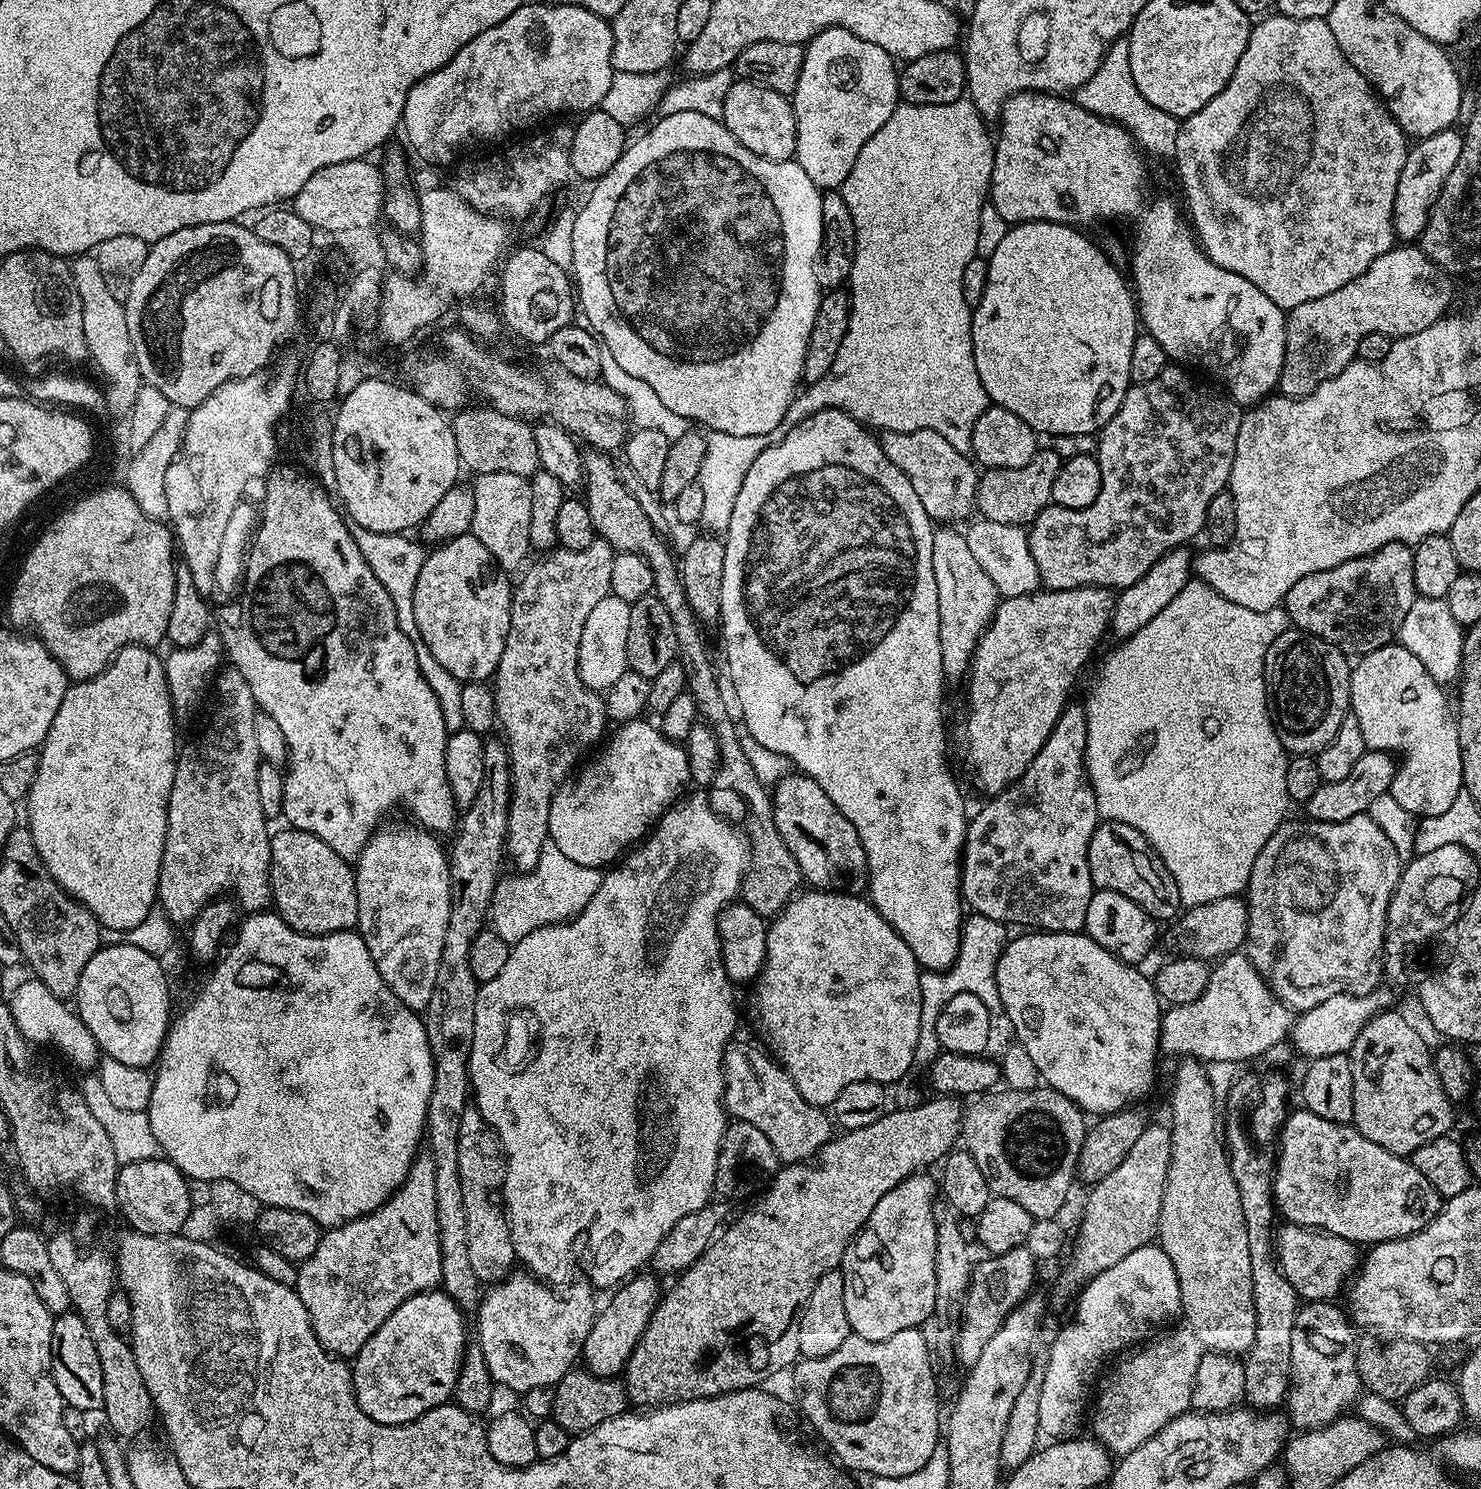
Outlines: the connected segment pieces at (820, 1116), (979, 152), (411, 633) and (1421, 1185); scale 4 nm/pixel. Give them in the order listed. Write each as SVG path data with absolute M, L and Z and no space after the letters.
M729 1043L724 1049L725 1113L736 1120L750 1122L750 1126L758 1126L784 1164L811 1161L822 1145L833 1139L834 1124L829 1113L808 1104L771 1055L760 1053L752 1044L736 1043Z
M900 102L878 134L858 150L846 182L838 189L844 195L850 218L854 218L856 231L854 262L846 285L852 297L848 333L842 338L842 346L838 346L834 366L818 382L792 397L792 405L773 432L745 436L707 433L698 482L703 495L700 524L708 527L705 529L709 533L727 533L734 502L738 502L738 490L742 490L754 458L779 442L794 426L827 408L842 410L861 424L874 424L884 432L934 430L954 450L971 453L974 422L990 407L990 401L974 366L972 308L962 294L962 274L966 274L966 266L978 256L980 215L990 192L994 155L993 137L988 137L985 125L976 124L976 120L978 113L968 102L942 106Z
M352 524L351 530L354 542L358 542L358 550L362 550L366 562L370 564L370 570L374 570L374 578L378 578L378 582L382 582L382 586L386 586L386 594L390 594L390 598L394 602L400 629L413 640L412 645L418 662L418 670L424 676L424 681L430 686L430 690L434 690L434 698L438 698L438 706L442 706L442 718L446 722L449 733L461 731L464 728L462 681L454 678L454 674L450 674L450 670L442 667L438 658L434 658L434 654L430 654L430 646L421 642L418 622L414 620L414 602L412 601L414 586L418 582L418 570L422 570L422 562L426 555L425 549L422 550L414 541L407 540L409 537L404 534L375 532L366 530L357 524Z
M1307 1110L1299 1111L1293 1111L1285 1120L1284 1127L1280 1129L1278 1155L1274 1160L1274 1175L1272 1177L1272 1195L1276 1201L1279 1215L1287 1223L1298 1224L1302 1228L1319 1228L1321 1232L1329 1232L1340 1238L1346 1238L1351 1244L1357 1246L1371 1246L1385 1244L1387 1240L1401 1240L1407 1236L1413 1236L1414 1233L1423 1230L1427 1224L1434 1222L1434 1218L1442 1207L1442 1197L1438 1190L1426 1180L1425 1176L1418 1174L1411 1159L1394 1154L1390 1150L1382 1150L1382 1146L1378 1146L1378 1142L1370 1142L1370 1138L1362 1135L1352 1124L1326 1122L1326 1118L1318 1118L1318 1114Z

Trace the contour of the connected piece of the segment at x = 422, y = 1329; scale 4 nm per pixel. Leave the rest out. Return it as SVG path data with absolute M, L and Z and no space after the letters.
M429 1290L414 1294L362 1346L362 1350L351 1361L352 1389L356 1395L356 1405L362 1414L379 1424L408 1424L430 1409L449 1403L456 1391L456 1379L460 1364L464 1361L465 1313L461 1312L456 1301L442 1290Z

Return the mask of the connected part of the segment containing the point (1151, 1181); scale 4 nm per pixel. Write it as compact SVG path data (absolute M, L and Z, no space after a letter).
M1152 1122L1139 1135L1138 1142L1134 1143L1118 1168L1091 1185L1092 1193L1084 1204L1076 1249L1052 1288L1054 1303L1071 1305L1089 1280L1110 1270L1110 1266L1118 1266L1126 1254L1134 1254L1134 1250L1153 1243L1160 1227L1162 1194L1168 1177L1171 1149L1171 1131L1165 1125L1163 1128L1157 1122Z

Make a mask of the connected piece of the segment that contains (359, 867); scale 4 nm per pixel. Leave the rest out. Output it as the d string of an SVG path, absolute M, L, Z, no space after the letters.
M377 827L372 833L372 837L364 843L364 848L354 861L354 871L356 873L356 893L358 894L358 918L356 928L358 935L366 942L366 950L370 950L370 958L374 958L374 966L378 966L378 974L390 986L390 990L406 1006L423 1010L430 1002L430 993L434 990L434 978L438 978L440 969L440 959L442 958L442 946L446 938L446 926L450 922L450 906L452 905L452 869L450 867L450 856L439 844L437 837L433 833L419 827L412 828L384 828Z

